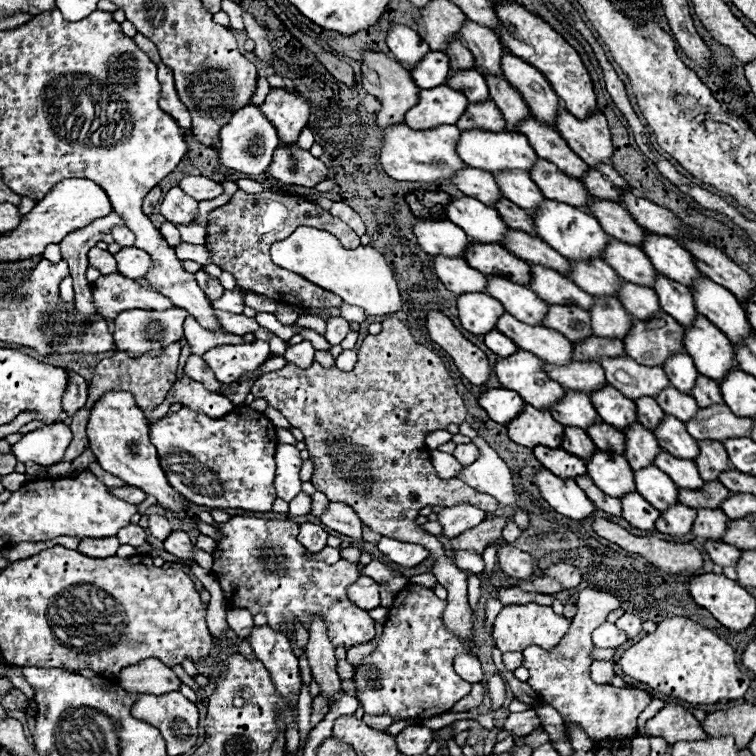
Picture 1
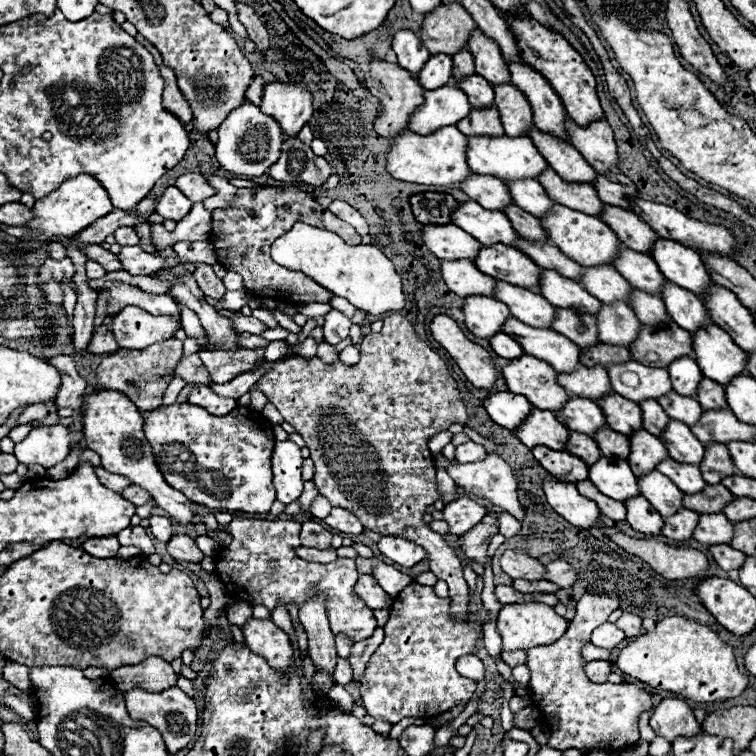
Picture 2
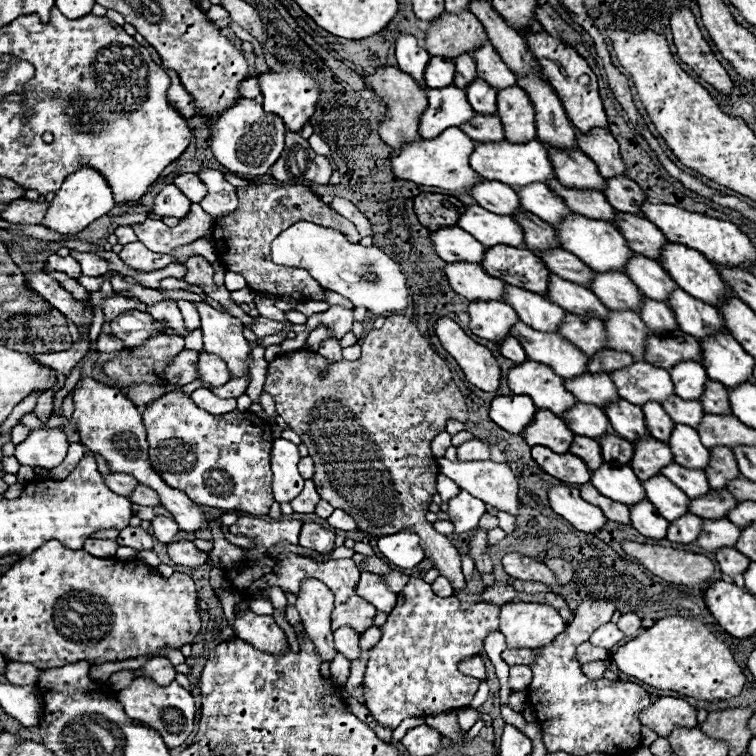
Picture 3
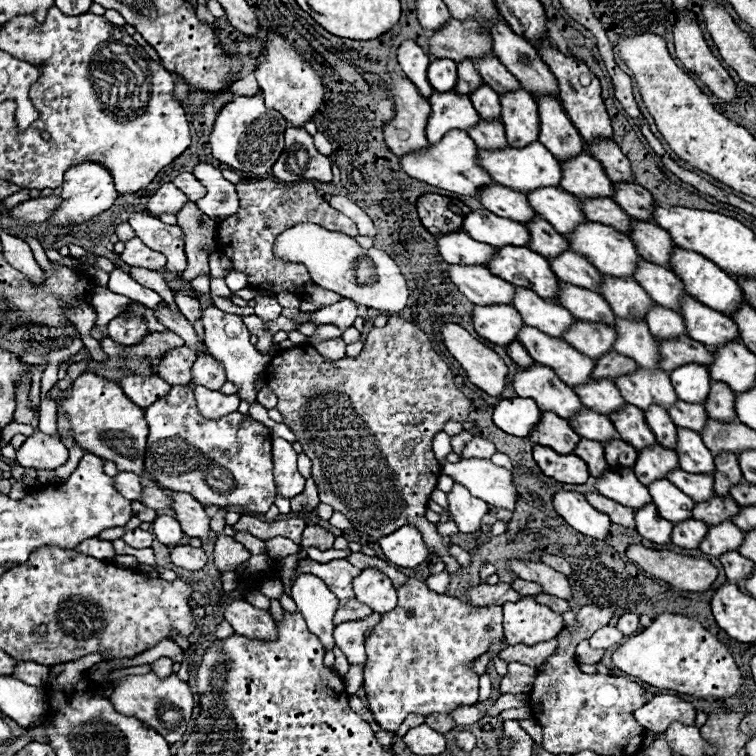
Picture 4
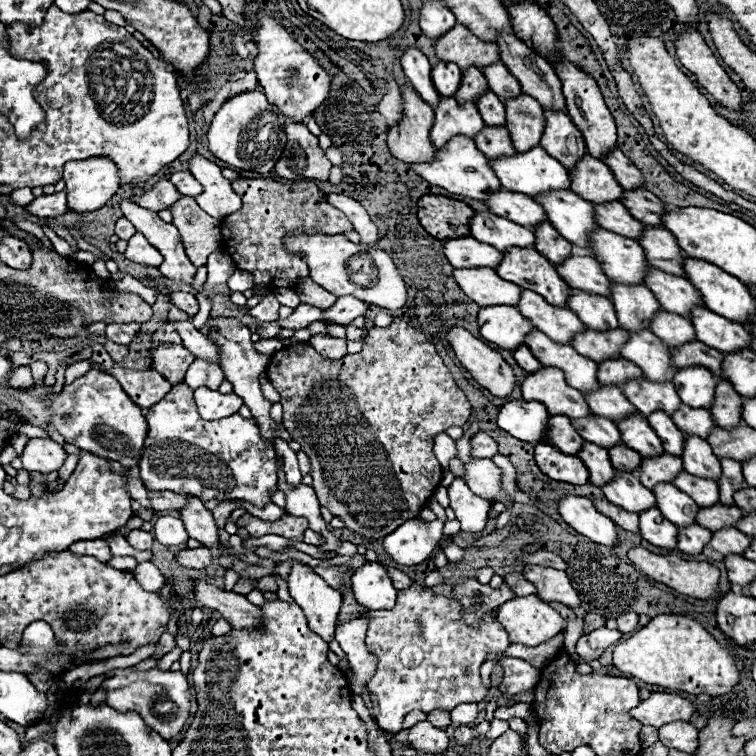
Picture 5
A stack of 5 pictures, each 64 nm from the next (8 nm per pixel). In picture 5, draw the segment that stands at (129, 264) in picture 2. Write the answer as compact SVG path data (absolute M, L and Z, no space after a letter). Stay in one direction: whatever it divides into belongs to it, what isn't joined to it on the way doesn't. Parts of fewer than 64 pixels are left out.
M138 232L128 240L128 248L126 248L124 256L130 262L142 264L142 266L152 266L152 268L158 268L164 262L164 256L158 250L154 250L154 246L148 246L146 238Z

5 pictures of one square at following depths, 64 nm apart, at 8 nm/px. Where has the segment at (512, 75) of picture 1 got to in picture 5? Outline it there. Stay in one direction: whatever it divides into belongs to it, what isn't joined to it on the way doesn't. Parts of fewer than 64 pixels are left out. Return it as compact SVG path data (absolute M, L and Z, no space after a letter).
M544 110L544 118L546 128L540 146L570 170L576 164L576 160L580 160L580 156L584 156L586 152L584 138L580 130L572 124L568 114Z

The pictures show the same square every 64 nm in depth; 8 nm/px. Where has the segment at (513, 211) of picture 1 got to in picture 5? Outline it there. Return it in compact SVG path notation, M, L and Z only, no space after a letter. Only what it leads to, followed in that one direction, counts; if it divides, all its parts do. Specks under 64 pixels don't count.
M546 220L540 226L534 226L534 236L536 236L536 244L534 248L544 254L552 264L562 262L564 258L568 258L572 244L564 238L560 238L560 234L552 228L552 224Z

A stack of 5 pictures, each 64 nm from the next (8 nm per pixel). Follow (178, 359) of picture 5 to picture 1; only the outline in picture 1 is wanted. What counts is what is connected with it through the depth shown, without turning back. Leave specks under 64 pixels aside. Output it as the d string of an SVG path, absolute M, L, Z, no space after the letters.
M190 356L186 366L184 366L184 372L190 374L192 380L204 384L204 388L210 390L210 392L220 392L220 388L222 388L222 384L216 380L216 376L210 370L210 366L200 356Z

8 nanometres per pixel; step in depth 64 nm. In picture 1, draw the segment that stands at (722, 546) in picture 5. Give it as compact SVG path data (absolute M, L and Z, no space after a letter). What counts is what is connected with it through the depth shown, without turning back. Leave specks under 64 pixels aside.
M700 508L700 510L698 510L698 516L696 516L696 520L694 520L692 532L694 532L698 538L722 540L724 530L726 530L726 522L728 522L728 516L726 516L720 508L716 508L716 510Z

